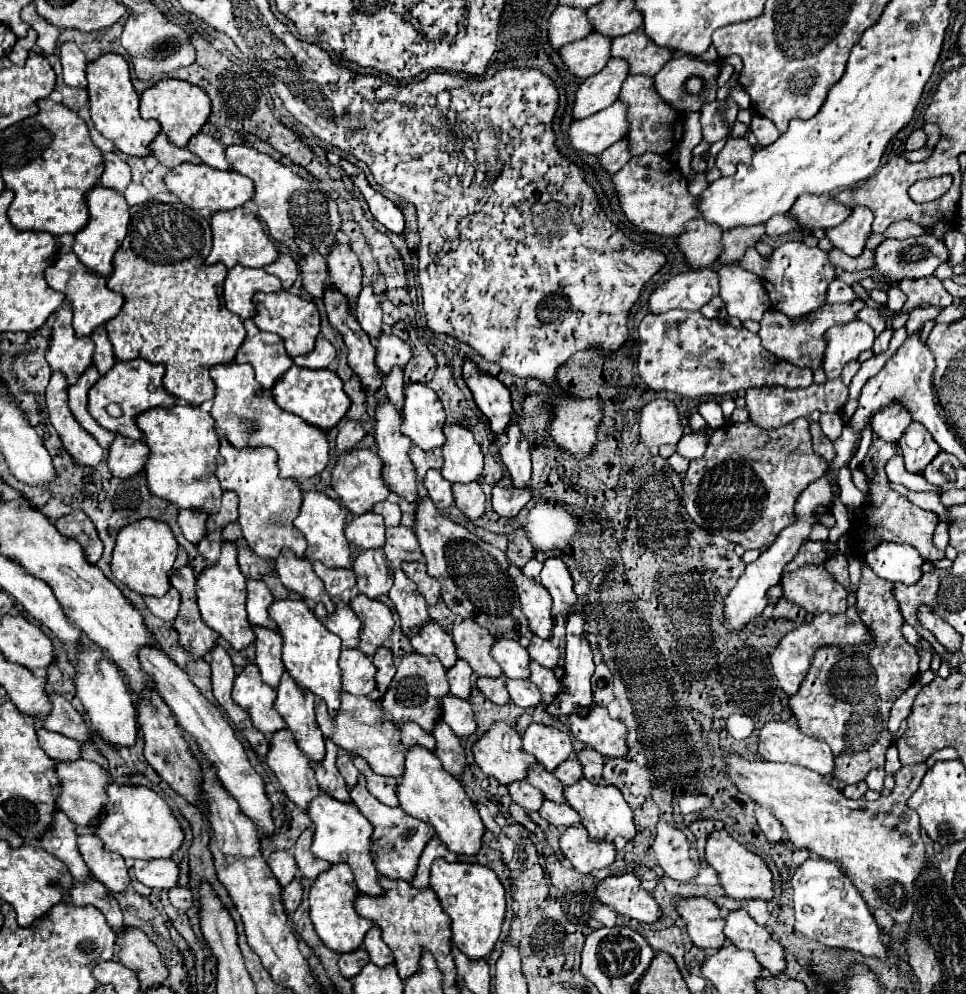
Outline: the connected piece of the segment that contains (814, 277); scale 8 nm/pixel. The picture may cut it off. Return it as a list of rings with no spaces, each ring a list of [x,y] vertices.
[[[803,241],[783,243],[773,251],[769,261],[765,261],[755,247],[749,247],[739,264],[747,271],[763,277],[773,309],[785,313],[790,319],[799,319],[801,315],[819,309],[825,303],[825,291],[829,283],[837,277],[835,265],[831,265],[827,253],[819,247],[807,247]]]

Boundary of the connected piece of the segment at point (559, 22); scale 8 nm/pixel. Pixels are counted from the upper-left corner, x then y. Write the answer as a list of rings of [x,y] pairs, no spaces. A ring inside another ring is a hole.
[[[559,5],[551,15],[549,23],[549,43],[559,49],[567,43],[583,39],[591,33],[591,21],[587,21],[585,9],[575,9],[567,5]]]

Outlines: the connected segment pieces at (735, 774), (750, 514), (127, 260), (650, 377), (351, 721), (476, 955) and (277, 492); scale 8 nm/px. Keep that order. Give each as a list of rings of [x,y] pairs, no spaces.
[[[741,755],[727,757],[727,773],[737,789],[749,795],[755,803],[771,807],[795,847],[807,847],[823,859],[839,861],[855,881],[867,905],[885,909],[897,923],[911,921],[915,881],[919,873],[931,865],[931,857],[921,839],[919,817],[907,807],[907,799],[919,787],[925,771],[925,763],[901,767],[894,774],[895,789],[887,797],[871,803],[865,799],[847,799],[823,775],[805,767],[747,761]]]
[[[795,419],[791,425],[783,425],[779,429],[759,429],[753,421],[733,423],[721,429],[707,429],[709,447],[703,457],[693,459],[683,479],[685,493],[685,509],[691,519],[703,527],[707,533],[721,535],[745,549],[761,549],[773,545],[781,529],[785,525],[793,525],[795,517],[795,501],[807,489],[811,481],[817,481],[827,473],[827,461],[817,455],[811,447],[809,423],[807,419]]]
[[[153,199],[131,207],[129,213],[131,221],[127,237],[115,253],[115,269],[111,277],[107,277],[107,287],[125,299],[119,317],[107,323],[109,341],[117,361],[141,357],[151,363],[163,363],[167,367],[165,389],[183,403],[201,405],[203,401],[213,399],[215,393],[209,369],[219,363],[231,363],[245,339],[245,327],[241,319],[223,305],[223,281],[227,267],[223,263],[205,265],[205,259],[211,251],[211,227],[207,225],[207,219],[181,201],[173,199],[165,203]]]
[[[667,311],[659,315],[649,313],[639,325],[639,373],[653,391],[673,391],[681,397],[725,395],[761,385],[783,385],[787,389],[797,389],[813,383],[811,369],[799,369],[791,363],[775,359],[771,353],[767,353],[767,349],[761,347],[759,337],[745,329],[723,323],[721,319],[707,319],[701,315],[701,311]]]
[[[343,693],[341,709],[335,719],[331,719],[327,705],[323,705],[323,701],[317,705],[317,723],[325,739],[331,739],[337,747],[345,749],[349,755],[359,755],[359,757],[353,757],[353,763],[365,775],[367,789],[371,791],[371,795],[375,795],[381,803],[389,807],[399,807],[399,799],[395,799],[395,789],[397,789],[397,777],[403,775],[405,747],[401,745],[399,729],[395,729],[395,723],[385,717],[383,709],[369,697],[355,697],[355,695]]]
[[[433,837],[419,857],[419,865],[415,877],[411,879],[411,885],[417,889],[429,887],[429,869],[431,869],[431,889],[437,893],[443,911],[451,917],[455,947],[461,953],[465,953],[471,961],[487,959],[501,935],[501,925],[507,911],[505,889],[489,867],[473,863],[455,863],[455,861],[457,855],[451,853],[439,837]]]
[[[221,439],[221,455],[223,467],[217,467],[215,475],[223,491],[233,491],[239,497],[239,525],[251,551],[261,559],[275,561],[281,549],[289,547],[297,557],[303,557],[307,543],[299,529],[293,527],[293,519],[301,509],[301,489],[293,479],[279,477],[277,453],[269,447],[235,449]]]

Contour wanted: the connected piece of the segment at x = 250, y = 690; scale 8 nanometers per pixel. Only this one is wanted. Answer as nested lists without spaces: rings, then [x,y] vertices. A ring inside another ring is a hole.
[[[255,663],[247,665],[235,679],[233,685],[233,701],[241,705],[249,715],[253,725],[265,733],[271,735],[275,729],[283,729],[285,721],[275,711],[275,689],[265,685],[261,681],[259,667]]]

